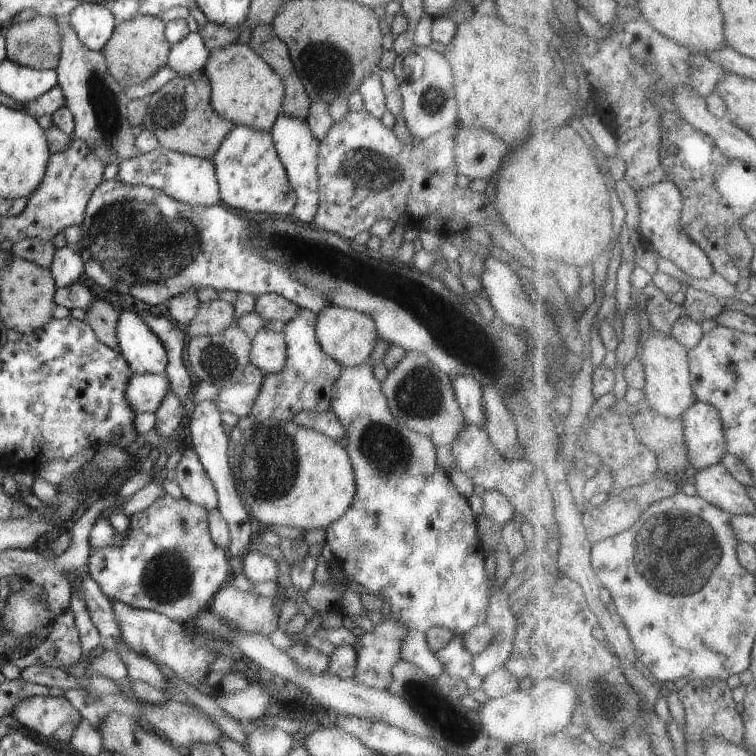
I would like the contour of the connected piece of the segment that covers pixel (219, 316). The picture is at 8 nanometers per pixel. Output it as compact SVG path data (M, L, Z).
M220 298L206 301L201 303L194 320L185 329L190 337L218 334L232 325L234 316L234 305L228 301Z

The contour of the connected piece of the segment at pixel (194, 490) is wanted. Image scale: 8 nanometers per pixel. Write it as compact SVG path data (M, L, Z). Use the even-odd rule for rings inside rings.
M189 446L182 452L176 470L176 482L182 489L183 498L203 506L207 511L218 509L218 494L212 480L200 462L199 456Z

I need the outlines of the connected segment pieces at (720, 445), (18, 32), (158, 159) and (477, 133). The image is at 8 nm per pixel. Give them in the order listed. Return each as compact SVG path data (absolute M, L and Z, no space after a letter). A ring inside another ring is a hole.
M697 402L684 414L690 460L696 469L710 468L723 462L728 454L728 435L720 410L712 404Z
M36 15L20 23L9 23L5 30L6 58L20 66L34 69L55 69L59 63L62 48L58 19Z
M160 146L152 152L141 153L138 158L130 158L119 164L116 177L118 182L131 185L148 185L163 191L180 202L202 206L217 205L220 201L219 184L211 160L194 155L180 154Z
M461 126L454 140L457 172L470 180L488 180L500 168L509 147L492 132Z

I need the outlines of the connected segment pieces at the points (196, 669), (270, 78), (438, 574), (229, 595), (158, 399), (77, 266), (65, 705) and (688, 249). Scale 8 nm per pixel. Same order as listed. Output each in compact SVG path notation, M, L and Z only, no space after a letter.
M110 600L112 602L112 610L116 616L116 622L120 626L121 638L134 652L141 653L150 658L152 662L170 668L180 680L184 680L197 688L202 694L212 695L217 692L217 687L206 682L208 674L210 674L210 666L214 664L217 658L214 650L208 647L200 648L196 646L184 632L180 623L170 620L167 616L154 611L140 610L118 602L118 600Z
M232 42L220 50L211 47L209 53L204 71L210 83L212 108L234 125L270 132L274 121L282 113L284 85L281 76L246 44Z
M366 362L360 364L360 366L354 366L354 368L343 367L338 380L332 386L331 397L331 411L334 416L344 426L345 439L343 441L352 468L354 469L354 478L356 483L356 494L354 494L354 500L348 507L348 510L337 518L330 526L325 528L326 539L324 545L328 545L328 548L332 551L336 558L336 569L339 569L338 574L346 576L350 581L360 584L367 593L379 595L388 599L391 605L391 613L394 620L398 620L400 624L407 626L409 630L418 630L425 633L428 628L434 626L440 626L442 628L448 628L455 635L466 634L470 632L474 626L478 626L480 623L484 623L488 616L489 609L489 596L488 590L490 590L491 580L486 574L485 556L487 552L484 550L481 541L476 534L477 527L477 515L472 512L470 505L468 505L467 498L460 494L457 488L452 484L447 473L438 464L436 460L436 447L433 442L419 432L412 430L404 423L398 422L390 408L388 406L387 398L382 392L381 382L374 376L373 368L370 363Z
M279 582L277 584L280 588L280 596L276 598L241 591L234 585L221 587L212 597L207 609L218 618L230 620L248 633L270 636L276 628L278 629L281 606L289 600L286 589Z
M134 373L124 396L134 412L155 413L169 389L170 382L165 374Z
M67 244L57 249L50 272L58 288L64 288L78 281L85 272L85 264L78 247Z
M40 695L16 702L16 708L10 712L10 716L22 728L28 728L42 738L64 742L67 747L81 719L79 710L66 697Z
M674 181L660 182L659 185L639 190L640 206L642 208L641 226L648 244L652 244L655 250L664 258L673 261L681 270L694 278L712 278L717 270L708 252L700 246L687 230L684 230L683 190Z

